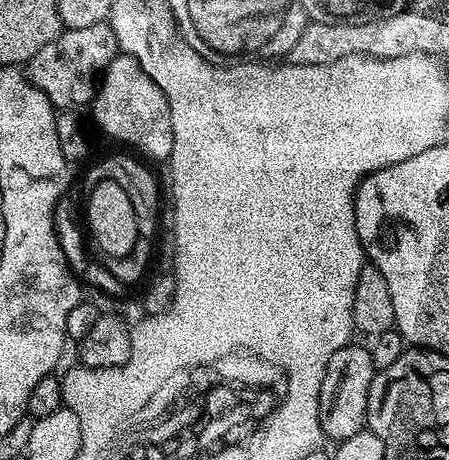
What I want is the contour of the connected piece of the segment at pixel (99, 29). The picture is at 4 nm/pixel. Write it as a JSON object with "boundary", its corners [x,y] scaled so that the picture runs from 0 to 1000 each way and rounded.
{"boundary":[[[234,48],[209,57],[183,57],[180,61],[143,61],[120,91],[102,91],[85,117],[65,130],[58,141],[58,163],[102,213],[111,213],[116,233],[127,239],[178,239],[178,233],[203,228],[214,209],[218,176],[232,163],[232,154],[245,143],[245,135],[267,113],[267,93],[254,74],[247,50]]]}

